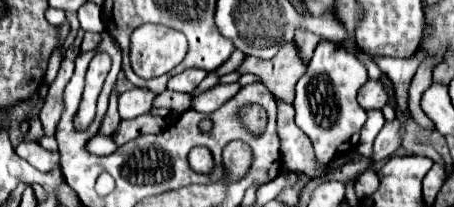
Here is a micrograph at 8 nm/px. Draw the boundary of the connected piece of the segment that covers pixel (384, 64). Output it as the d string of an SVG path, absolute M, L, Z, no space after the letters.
M419 48L419 52L413 54L407 60L399 60L399 58L373 58L375 64L393 80L393 84L395 84L395 98L399 102L399 108L407 108L407 90L409 90L411 78L415 76L415 70L421 64L423 56L425 56L425 50Z

